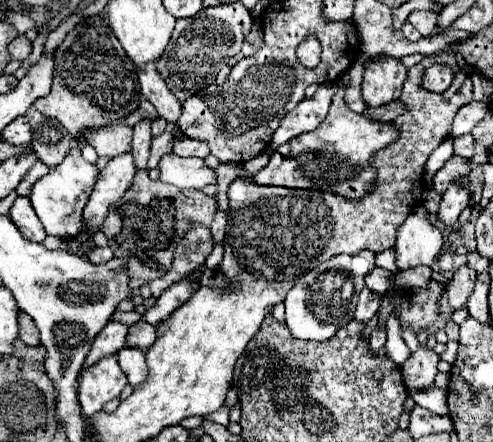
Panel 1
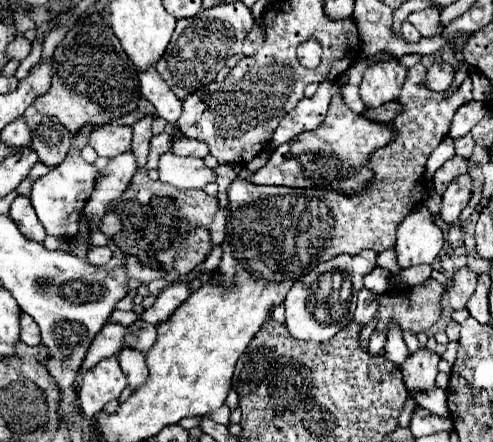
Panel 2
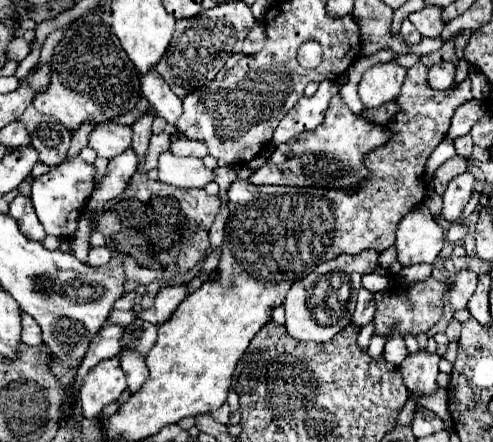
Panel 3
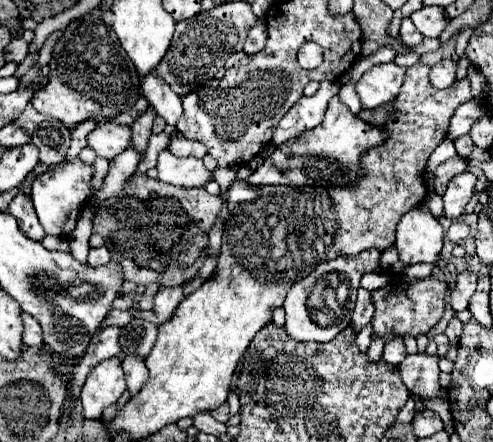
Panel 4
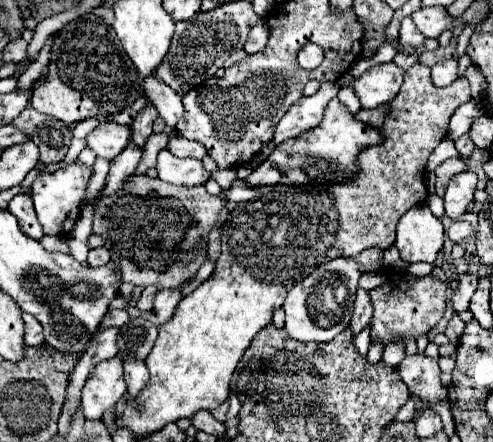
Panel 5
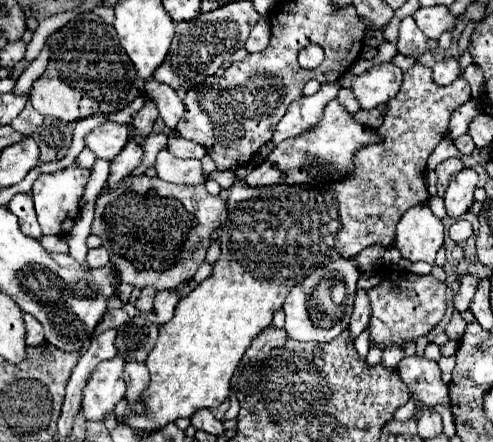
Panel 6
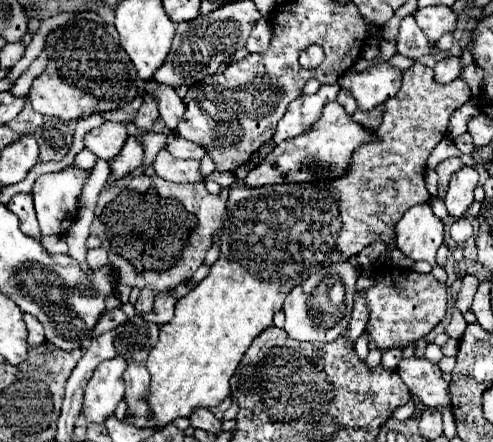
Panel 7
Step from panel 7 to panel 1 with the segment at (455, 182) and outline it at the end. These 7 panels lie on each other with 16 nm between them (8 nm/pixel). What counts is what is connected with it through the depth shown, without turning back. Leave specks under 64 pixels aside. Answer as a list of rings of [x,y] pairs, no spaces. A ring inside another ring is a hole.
[[[462,178],[464,188],[460,186],[450,186],[444,194],[442,194],[442,202],[438,208],[438,218],[444,222],[444,226],[454,226],[460,212],[468,206],[470,202],[470,192],[468,192],[468,178]]]

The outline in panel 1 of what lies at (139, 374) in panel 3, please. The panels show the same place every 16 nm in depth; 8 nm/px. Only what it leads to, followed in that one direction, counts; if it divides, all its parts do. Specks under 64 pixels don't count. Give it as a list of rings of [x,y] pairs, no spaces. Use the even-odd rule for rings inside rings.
[[[120,348],[116,352],[116,360],[120,364],[120,368],[124,370],[128,382],[132,386],[138,386],[146,380],[146,362],[144,362],[144,352],[138,348]]]

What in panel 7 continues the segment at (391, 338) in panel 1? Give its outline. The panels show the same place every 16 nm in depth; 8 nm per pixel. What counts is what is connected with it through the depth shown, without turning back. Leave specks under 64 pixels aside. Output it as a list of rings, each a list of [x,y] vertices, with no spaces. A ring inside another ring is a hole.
[[[390,348],[388,352],[384,352],[382,356],[382,364],[384,368],[396,368],[396,364],[402,360],[402,350],[400,348]]]

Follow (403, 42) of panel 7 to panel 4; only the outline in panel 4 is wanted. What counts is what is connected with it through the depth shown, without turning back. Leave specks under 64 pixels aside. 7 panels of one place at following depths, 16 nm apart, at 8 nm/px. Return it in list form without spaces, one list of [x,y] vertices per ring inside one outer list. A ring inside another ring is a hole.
[[[404,18],[402,20],[402,28],[400,28],[400,38],[402,38],[402,42],[408,46],[414,46],[414,44],[420,44],[422,42],[422,34],[416,30],[416,26],[408,20],[408,18]]]

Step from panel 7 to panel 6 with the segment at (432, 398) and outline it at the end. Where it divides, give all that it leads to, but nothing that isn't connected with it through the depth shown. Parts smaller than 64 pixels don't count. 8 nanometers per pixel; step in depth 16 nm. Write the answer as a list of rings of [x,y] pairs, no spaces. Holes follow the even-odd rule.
[[[408,356],[398,364],[398,374],[414,396],[424,404],[448,404],[448,386],[440,378],[436,360],[426,356]]]

